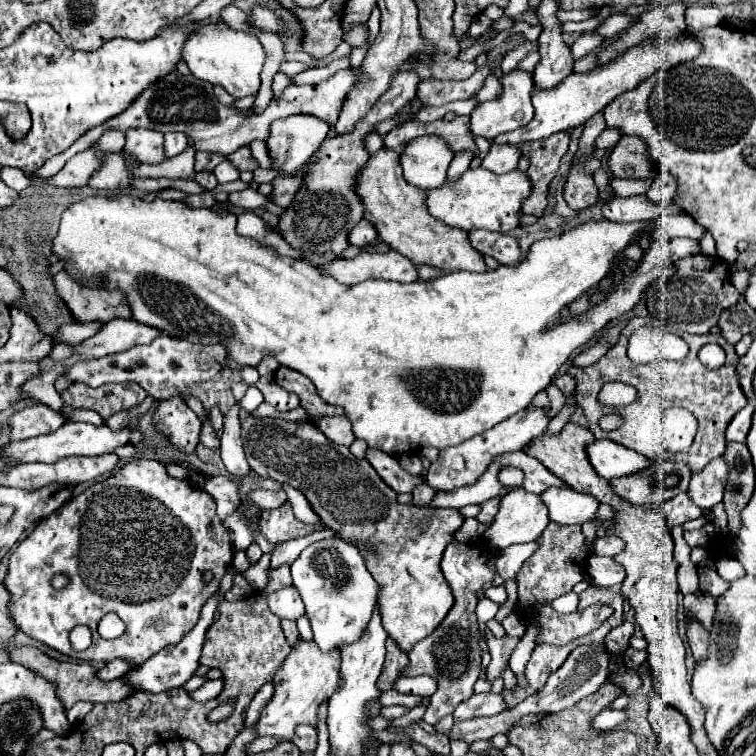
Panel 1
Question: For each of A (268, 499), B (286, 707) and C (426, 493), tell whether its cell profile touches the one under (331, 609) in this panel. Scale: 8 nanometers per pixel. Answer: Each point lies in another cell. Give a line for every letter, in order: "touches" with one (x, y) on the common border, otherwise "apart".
A: apart
B: touches (324, 650)
C: apart

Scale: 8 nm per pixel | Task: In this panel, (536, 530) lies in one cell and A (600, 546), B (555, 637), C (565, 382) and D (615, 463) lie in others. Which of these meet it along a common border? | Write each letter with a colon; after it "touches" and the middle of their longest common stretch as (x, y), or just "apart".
A: apart
B: touches (543, 531)
C: apart
D: apart

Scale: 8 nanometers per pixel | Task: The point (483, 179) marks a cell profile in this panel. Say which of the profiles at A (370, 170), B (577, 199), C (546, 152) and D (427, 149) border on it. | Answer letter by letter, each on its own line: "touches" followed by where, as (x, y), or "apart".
A: touches (438, 218)
B: apart
C: touches (528, 194)
D: touches (435, 187)

